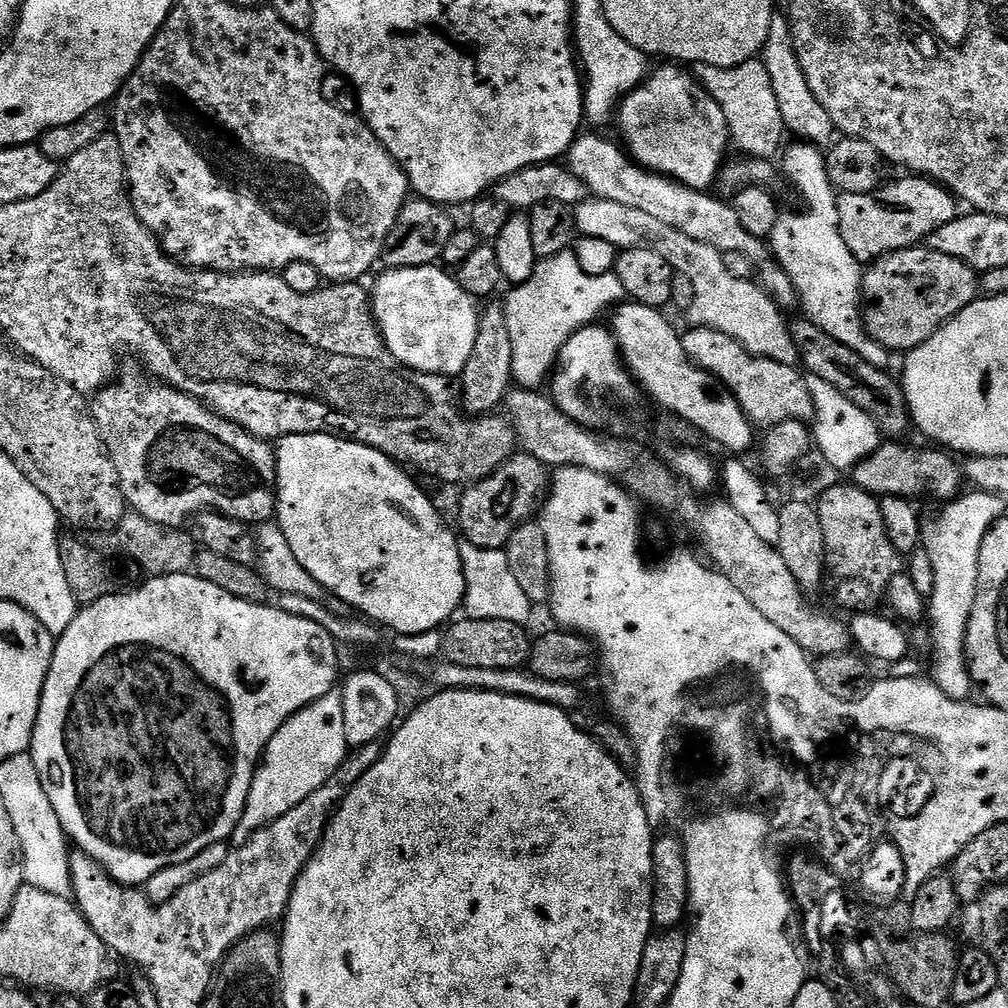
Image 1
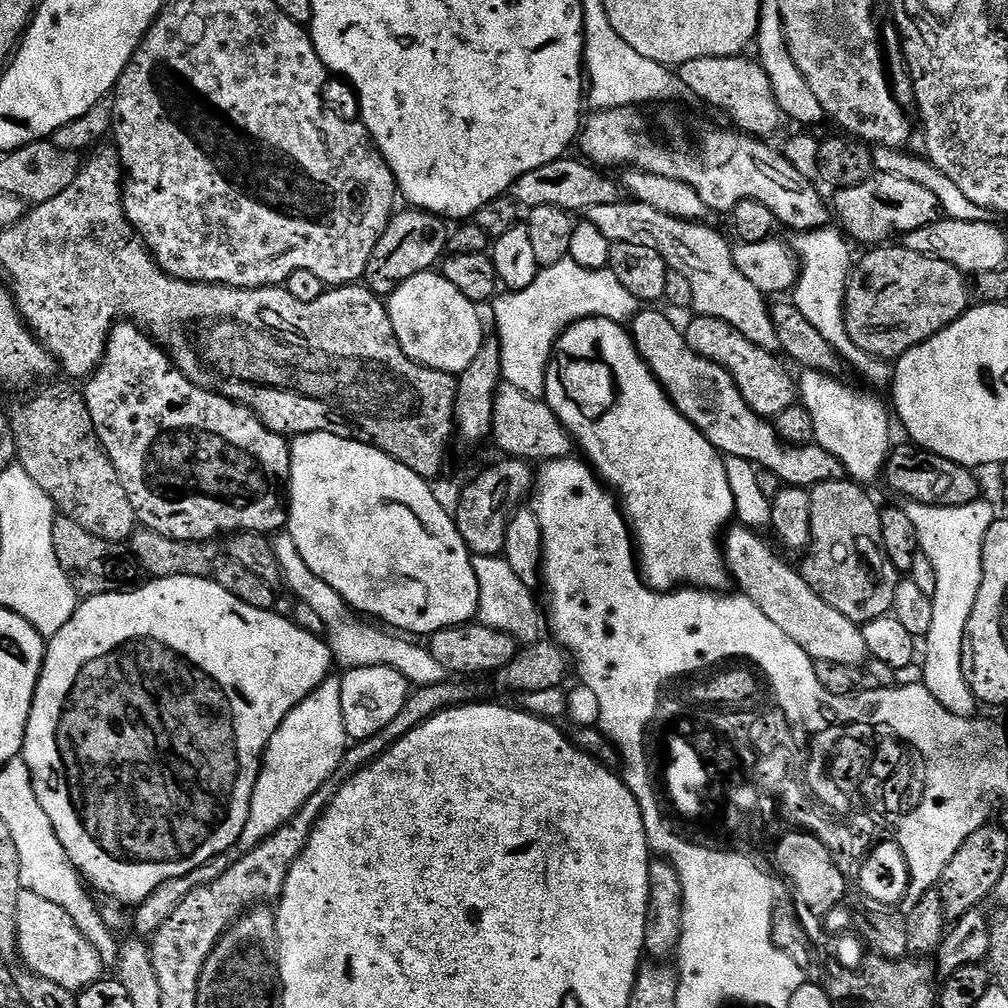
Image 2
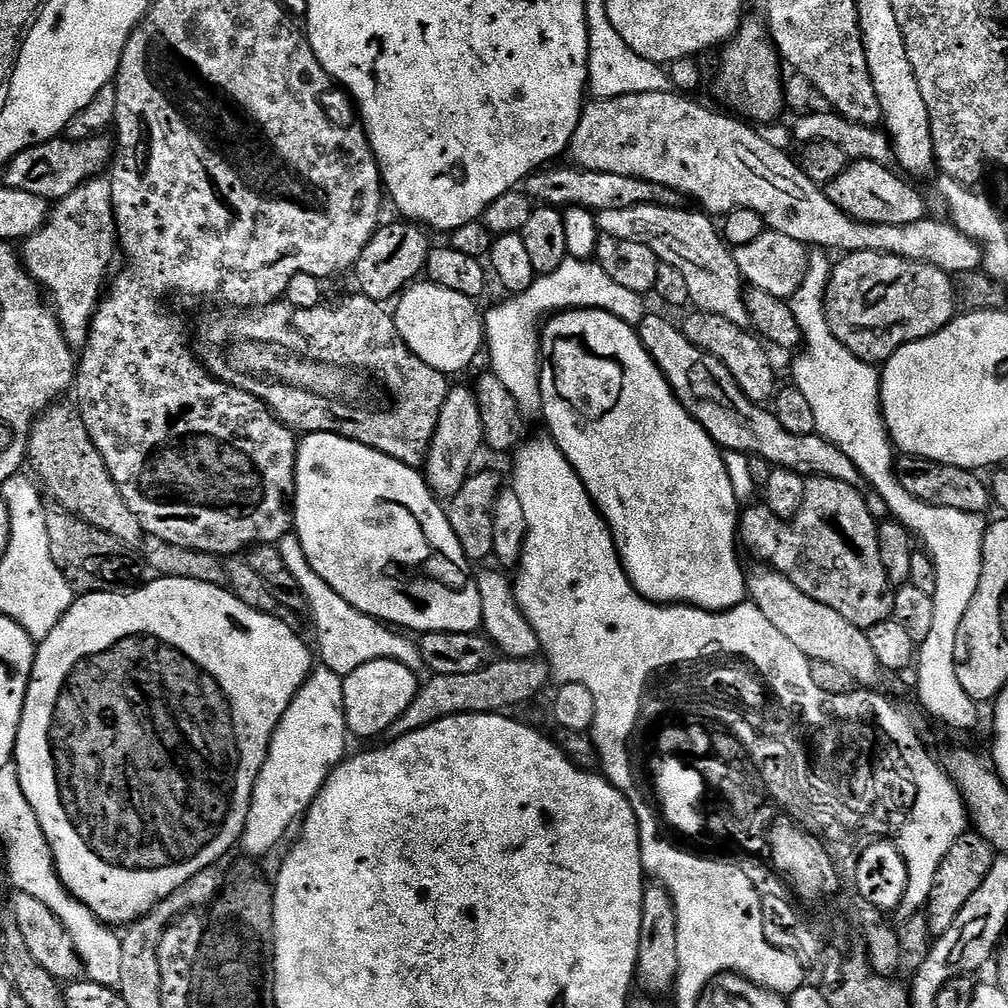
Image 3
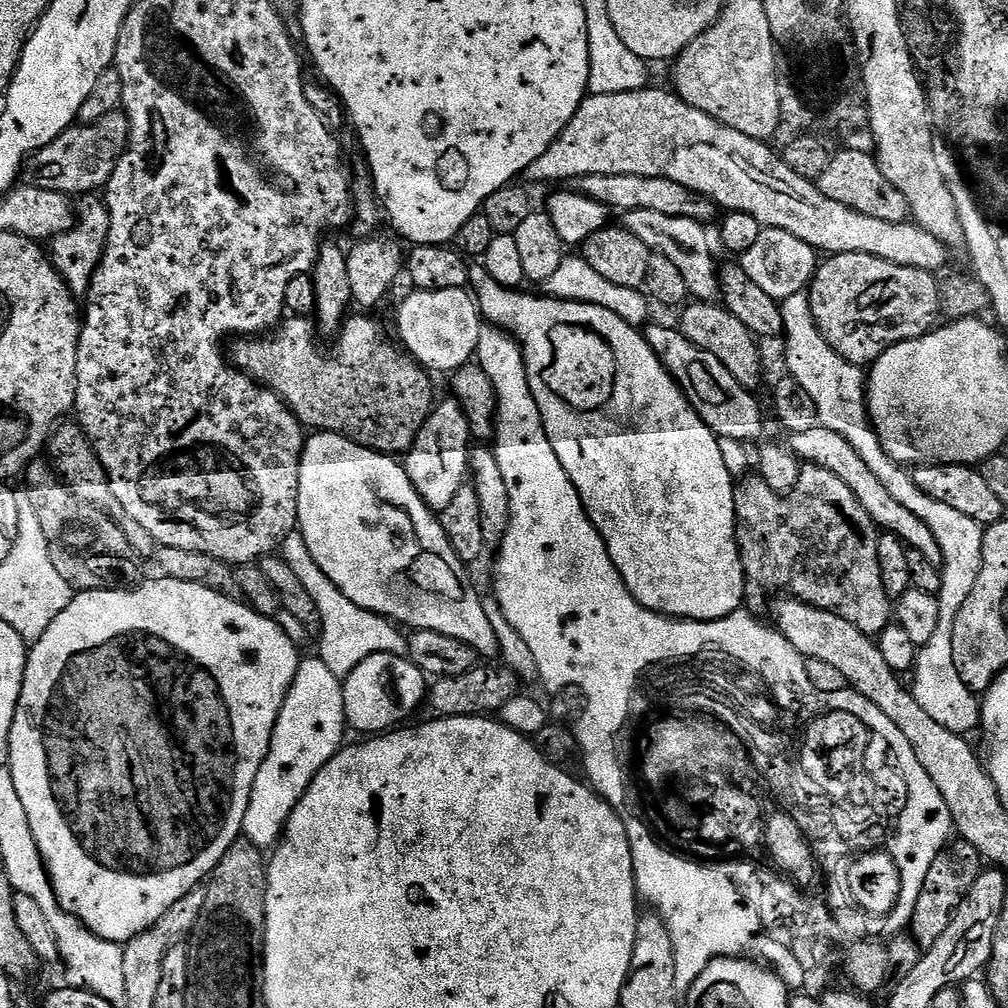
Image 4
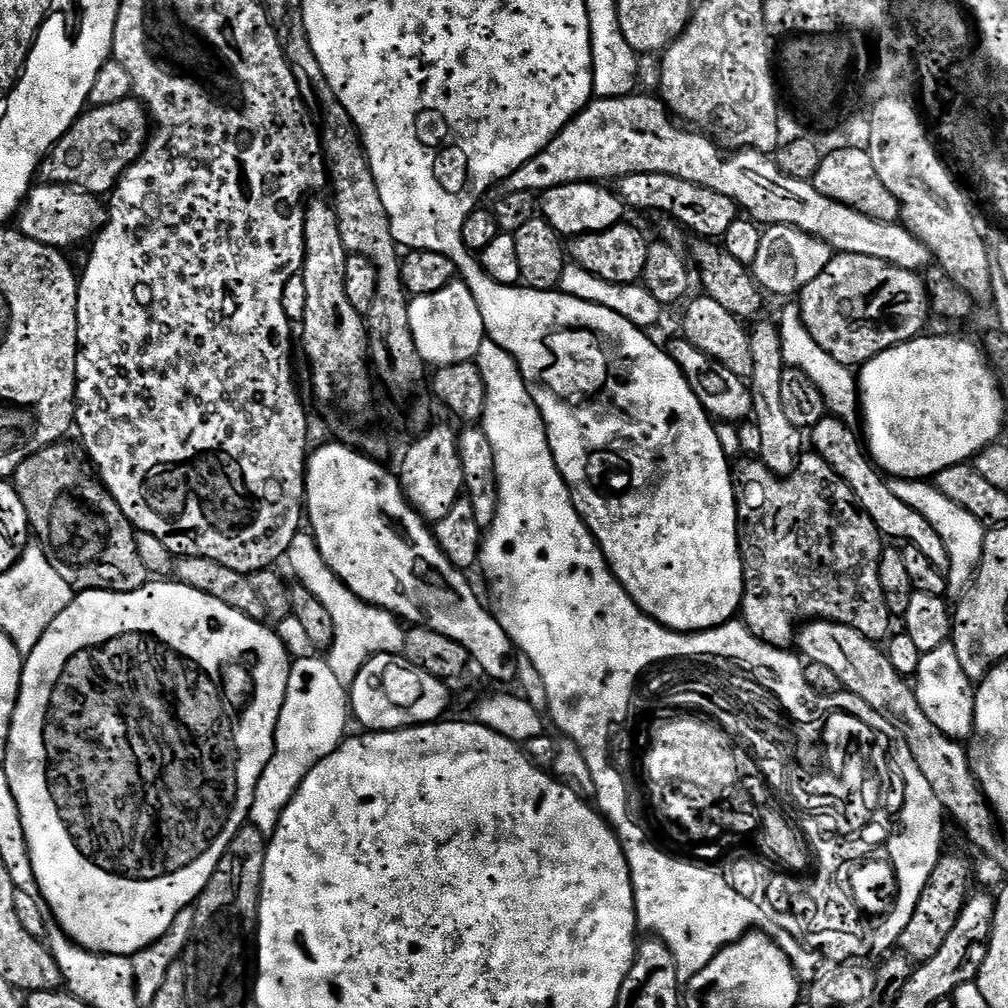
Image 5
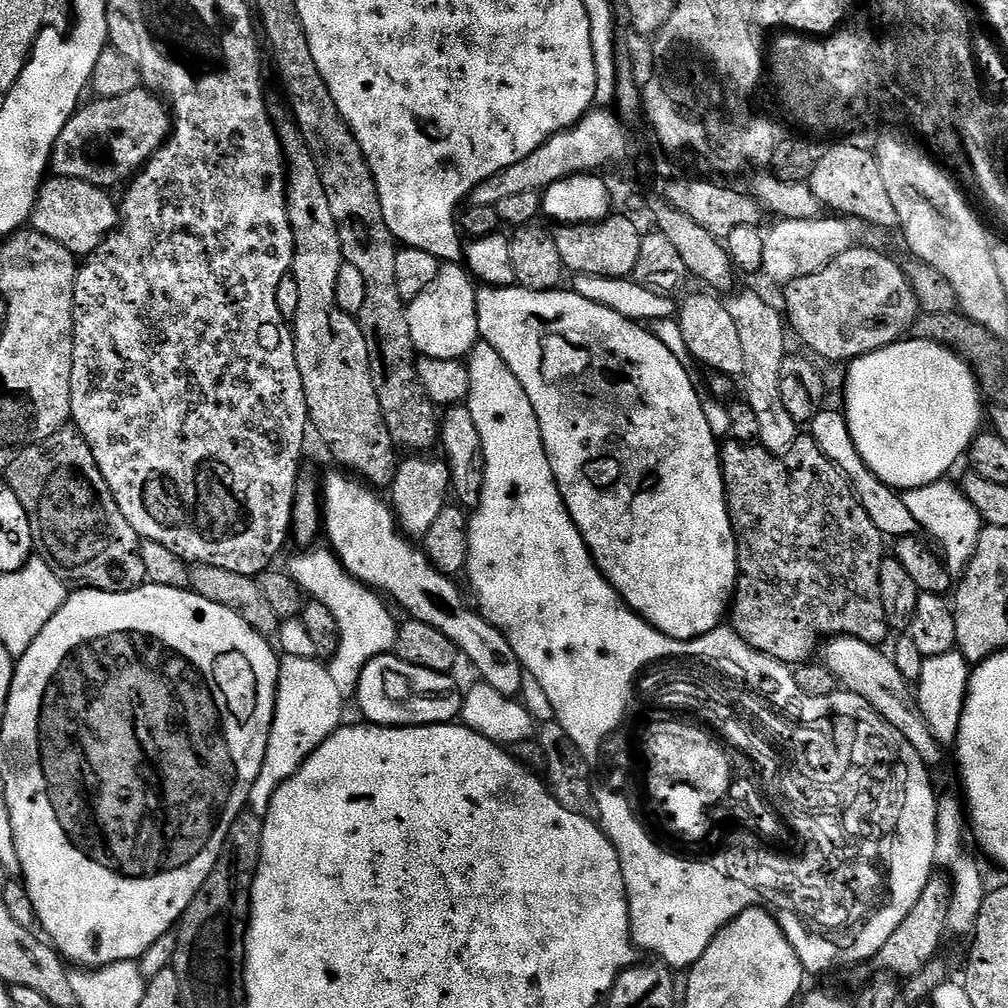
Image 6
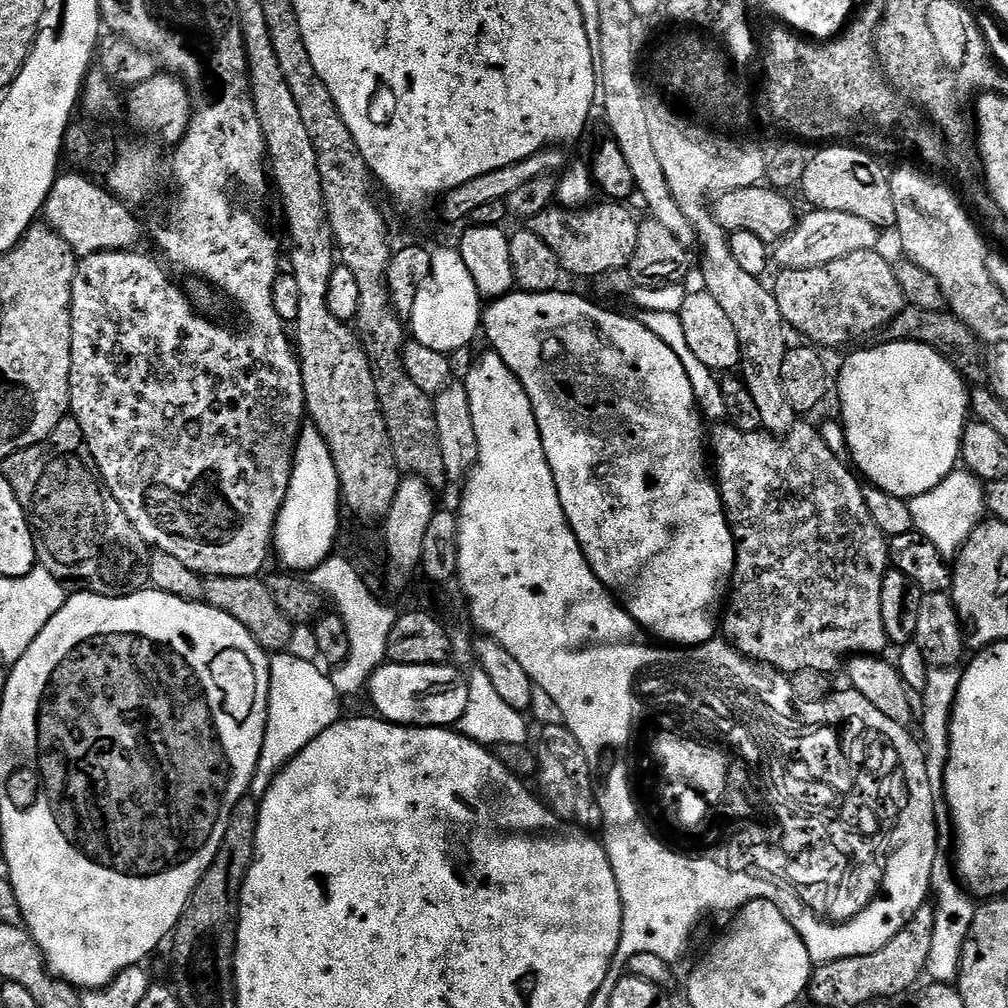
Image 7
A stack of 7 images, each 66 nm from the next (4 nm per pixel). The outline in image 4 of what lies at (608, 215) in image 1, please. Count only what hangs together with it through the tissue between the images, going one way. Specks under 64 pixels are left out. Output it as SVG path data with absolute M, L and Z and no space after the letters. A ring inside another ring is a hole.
M634 210L623 213L622 227L630 234L642 238L653 253L670 258L678 266L682 278L686 278L689 297L700 302L712 302L720 294L718 263L712 257L712 244L708 241L705 225L690 218L670 218L666 214L654 214L654 210Z

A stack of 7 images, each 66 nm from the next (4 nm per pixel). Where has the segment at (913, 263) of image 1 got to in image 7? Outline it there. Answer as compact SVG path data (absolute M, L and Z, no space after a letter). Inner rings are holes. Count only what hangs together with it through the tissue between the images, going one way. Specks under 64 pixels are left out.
M879 251L847 254L828 265L814 266L812 269L783 269L774 283L774 295L778 310L782 310L785 325L793 333L801 332L805 341L824 348L844 348L847 344L856 344L867 338L871 332L887 329L892 320L898 318L900 311L906 307L902 286L894 278L894 267Z

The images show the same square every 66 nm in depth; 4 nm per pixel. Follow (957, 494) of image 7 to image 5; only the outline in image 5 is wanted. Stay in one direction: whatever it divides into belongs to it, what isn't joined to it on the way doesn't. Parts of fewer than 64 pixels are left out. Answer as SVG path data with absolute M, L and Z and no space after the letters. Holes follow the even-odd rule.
M899 478L891 481L892 493L906 506L918 510L921 521L928 524L936 531L938 539L944 543L944 552L948 555L948 568L946 567L946 579L948 581L948 592L954 594L963 593L964 589L972 582L972 577L976 575L976 569L980 566L982 550L984 549L985 525L981 524L974 514L962 510L946 494L939 492L931 483L923 479L902 480Z

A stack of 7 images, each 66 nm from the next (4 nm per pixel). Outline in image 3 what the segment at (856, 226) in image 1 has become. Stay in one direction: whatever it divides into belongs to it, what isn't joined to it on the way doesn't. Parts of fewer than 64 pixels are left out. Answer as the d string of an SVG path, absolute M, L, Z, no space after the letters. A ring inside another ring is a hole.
M853 160L838 178L826 186L830 202L838 206L852 220L861 220L864 224L882 226L906 226L925 219L924 196L912 184L907 184L900 176L891 172L888 164L879 164L869 160Z

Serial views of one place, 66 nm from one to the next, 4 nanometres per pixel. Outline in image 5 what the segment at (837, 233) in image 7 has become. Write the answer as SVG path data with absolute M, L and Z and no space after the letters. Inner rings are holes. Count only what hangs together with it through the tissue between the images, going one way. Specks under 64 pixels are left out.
M773 224L763 231L761 245L758 246L758 253L750 265L750 271L765 293L790 298L797 295L814 278L818 278L833 255L832 248L820 239L794 227Z

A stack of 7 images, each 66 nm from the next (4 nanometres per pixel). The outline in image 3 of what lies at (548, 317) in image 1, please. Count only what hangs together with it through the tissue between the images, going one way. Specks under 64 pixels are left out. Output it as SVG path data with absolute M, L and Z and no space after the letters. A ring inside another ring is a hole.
M566 259L558 270L537 276L524 292L509 295L508 300L483 313L484 342L490 370L514 398L517 408L542 409L540 393L540 332L538 325L545 319L544 312L555 314L574 308L590 308L590 263Z

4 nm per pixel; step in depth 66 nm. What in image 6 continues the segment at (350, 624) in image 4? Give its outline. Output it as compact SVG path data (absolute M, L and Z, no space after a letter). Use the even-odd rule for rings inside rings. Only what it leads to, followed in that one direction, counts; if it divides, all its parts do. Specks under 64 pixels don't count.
M316 547L300 550L286 565L286 571L311 599L322 602L322 606L334 614L334 622L338 622L340 631L340 645L326 667L330 678L334 678L334 686L338 686L338 694L352 698L356 695L365 666L374 658L387 656L395 649L398 620L388 613L389 605L373 589L361 584L340 565L335 552L327 547Z

